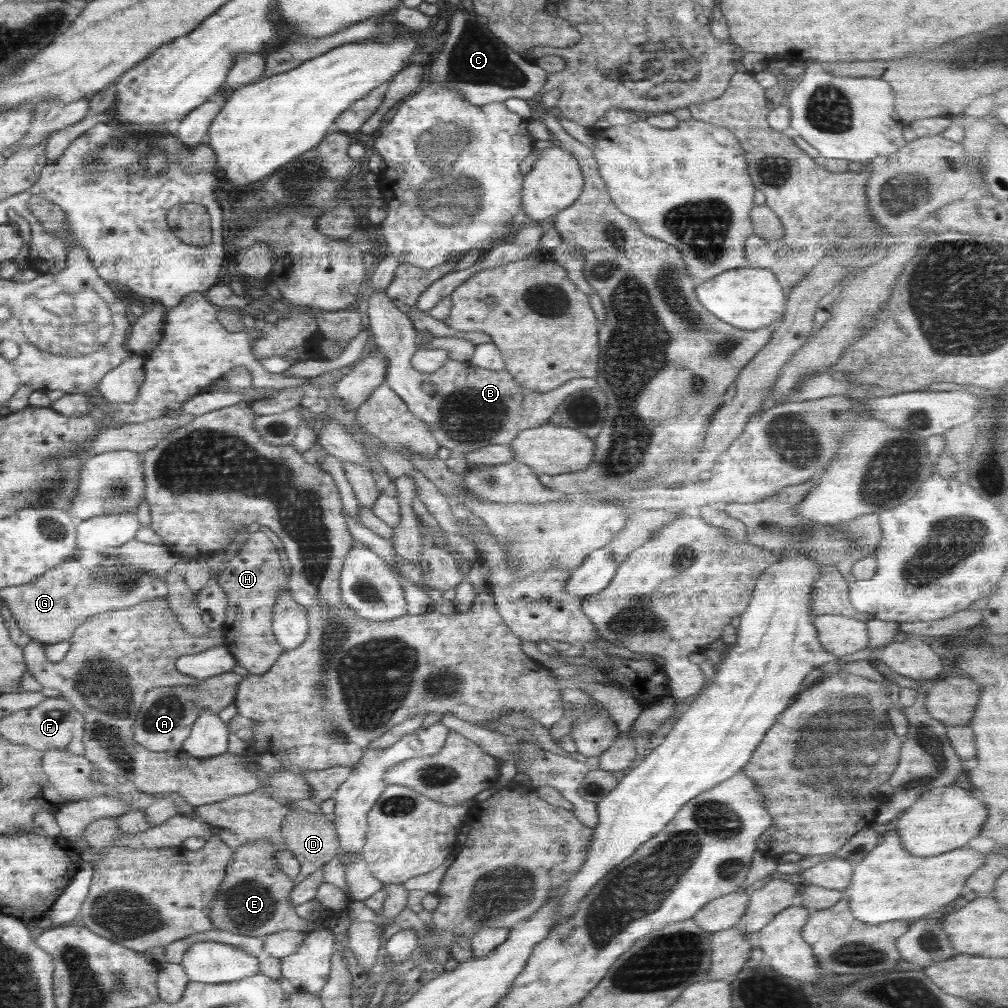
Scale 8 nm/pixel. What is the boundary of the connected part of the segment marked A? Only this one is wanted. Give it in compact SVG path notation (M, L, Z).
M232 671L212 675L200 682L196 690L180 685L152 688L148 691L146 700L136 718L135 741L143 744L150 751L158 753L183 749L183 742L190 735L194 722L200 718L200 712L208 710L218 715L226 709L236 700L238 686L242 679L242 675Z

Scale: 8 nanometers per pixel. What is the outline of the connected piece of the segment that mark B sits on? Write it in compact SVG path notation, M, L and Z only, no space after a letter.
M374 291L369 296L368 322L372 331L371 343L387 360L387 371L384 383L388 385L407 404L409 411L428 425L429 431L441 447L450 449L455 454L470 452L491 444L508 444L516 438L522 430L536 428L549 422L549 418L556 412L558 405L570 394L588 388L599 388L599 382L594 378L574 378L548 392L534 392L522 388L513 376L505 369L499 371L488 370L468 361L449 360L435 373L423 373L411 365L412 356L417 352L417 330L407 316L398 310L384 291Z

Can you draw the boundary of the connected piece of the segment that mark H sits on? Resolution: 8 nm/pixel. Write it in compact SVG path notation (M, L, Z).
M263 531L250 534L217 579L228 595L223 645L235 656L238 664L250 675L264 674L285 648L276 640L272 630L273 608L277 596L288 586L288 574L281 563L277 547Z

